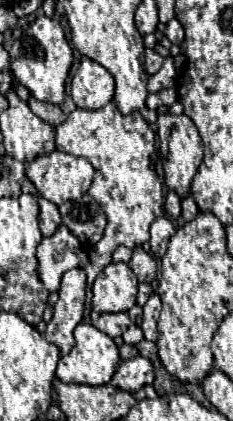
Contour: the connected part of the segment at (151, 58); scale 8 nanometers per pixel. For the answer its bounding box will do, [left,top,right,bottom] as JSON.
[146,49,164,75]

